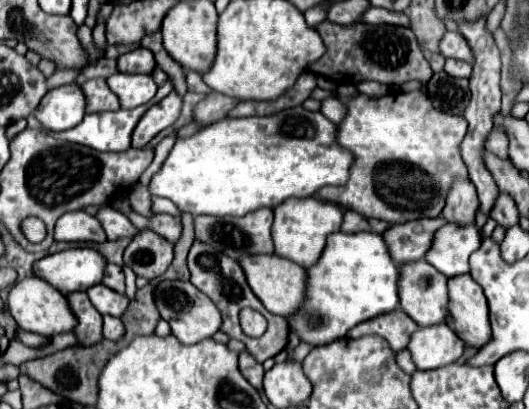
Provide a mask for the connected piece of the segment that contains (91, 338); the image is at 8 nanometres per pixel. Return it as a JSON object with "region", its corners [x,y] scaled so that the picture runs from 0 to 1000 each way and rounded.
{"region":[[[136,714],[129,724],[132,753],[147,778],[147,797],[140,812],[151,826],[155,846],[174,846],[193,831],[193,773],[189,763],[174,748],[170,729],[163,714]]]}

